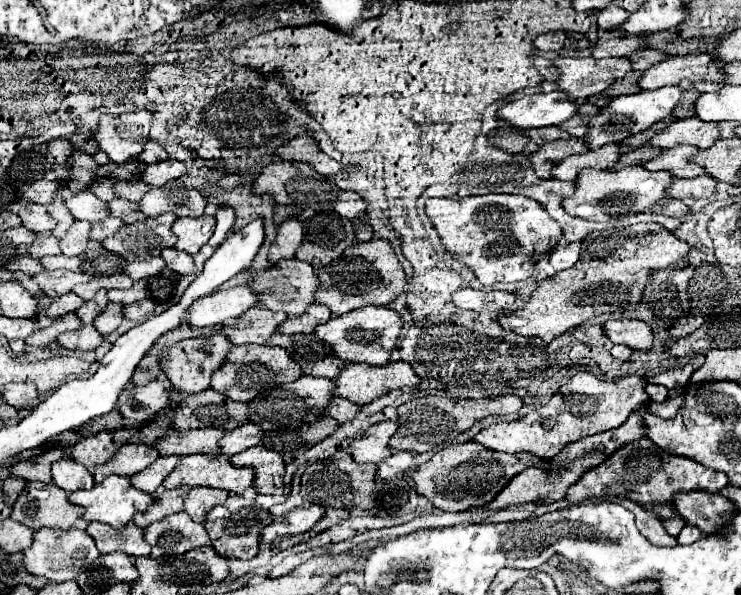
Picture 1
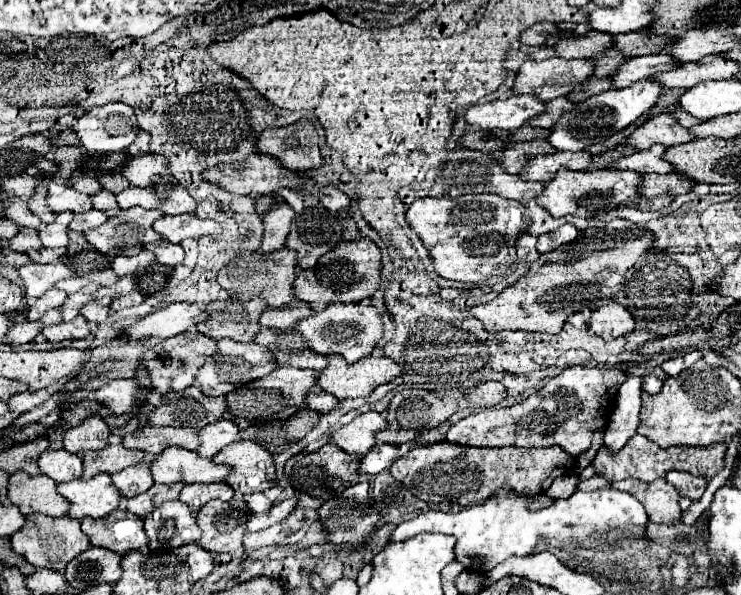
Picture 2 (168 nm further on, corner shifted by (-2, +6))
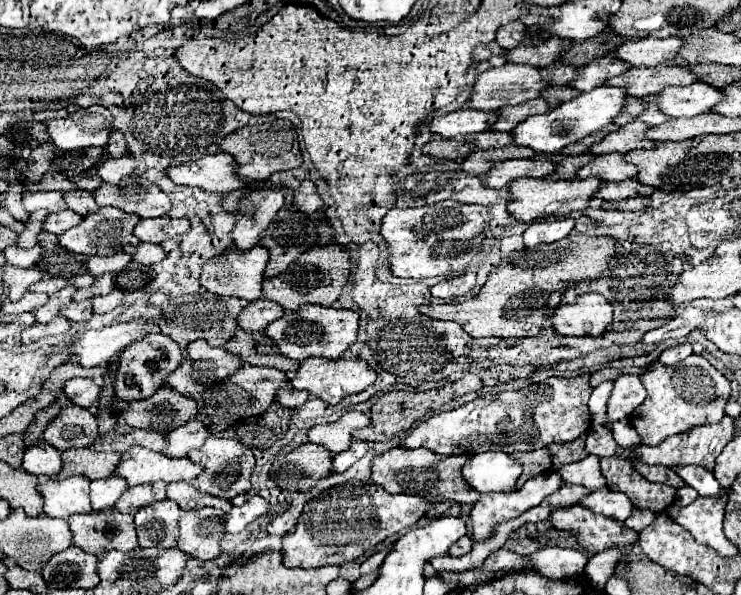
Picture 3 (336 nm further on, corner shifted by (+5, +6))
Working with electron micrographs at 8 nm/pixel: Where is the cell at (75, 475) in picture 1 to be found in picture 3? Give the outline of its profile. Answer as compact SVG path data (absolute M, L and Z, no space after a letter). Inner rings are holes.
M48 442L26 448L22 458L22 468L36 476L54 476L60 472L60 466L60 452L54 446L48 446Z

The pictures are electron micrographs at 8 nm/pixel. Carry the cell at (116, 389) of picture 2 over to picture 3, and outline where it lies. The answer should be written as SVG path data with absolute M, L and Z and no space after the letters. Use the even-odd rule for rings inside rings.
M72 378L62 388L64 396L72 400L76 406L92 408L94 400L100 396L100 386L90 378Z

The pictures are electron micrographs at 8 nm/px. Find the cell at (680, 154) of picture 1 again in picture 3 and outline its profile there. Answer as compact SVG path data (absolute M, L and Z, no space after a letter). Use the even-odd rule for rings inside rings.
M600 154L576 174L576 178L588 178L588 176L596 176L604 182L620 182L634 178L636 166L624 162L622 154Z

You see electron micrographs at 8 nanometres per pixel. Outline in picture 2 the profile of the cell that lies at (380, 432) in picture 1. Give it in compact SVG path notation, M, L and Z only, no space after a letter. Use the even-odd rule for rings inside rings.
M365 412L331 434L333 442L351 456L365 456L375 444L375 432L385 430L387 420L379 412Z

